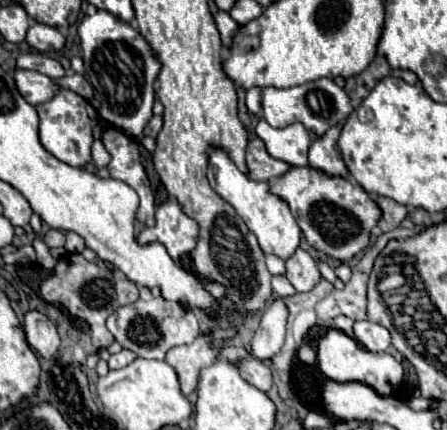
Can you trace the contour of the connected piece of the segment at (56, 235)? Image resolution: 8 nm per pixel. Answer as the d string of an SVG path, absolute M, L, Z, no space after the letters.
M48 230L46 234L44 234L44 242L48 244L48 248L62 248L64 246L64 242L66 242L66 236L64 236L64 232L62 230Z

